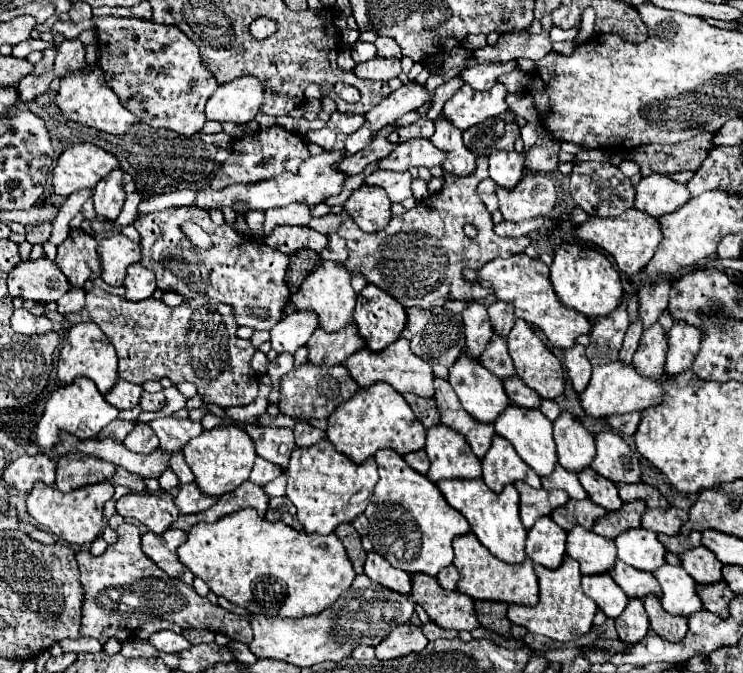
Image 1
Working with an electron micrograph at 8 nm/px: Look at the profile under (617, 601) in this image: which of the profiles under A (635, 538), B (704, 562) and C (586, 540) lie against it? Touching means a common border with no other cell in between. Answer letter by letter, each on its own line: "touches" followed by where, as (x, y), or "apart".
A: apart
B: apart
C: touches (594, 574)

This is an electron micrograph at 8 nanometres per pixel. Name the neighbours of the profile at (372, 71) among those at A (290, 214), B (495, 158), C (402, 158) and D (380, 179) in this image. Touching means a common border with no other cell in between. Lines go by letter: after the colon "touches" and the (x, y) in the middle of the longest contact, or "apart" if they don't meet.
A: apart
B: apart
C: apart
D: apart

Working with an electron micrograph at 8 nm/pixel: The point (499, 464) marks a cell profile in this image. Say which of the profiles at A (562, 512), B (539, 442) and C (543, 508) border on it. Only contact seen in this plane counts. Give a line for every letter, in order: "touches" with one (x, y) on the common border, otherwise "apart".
A: apart
B: touches (518, 454)
C: touches (527, 484)

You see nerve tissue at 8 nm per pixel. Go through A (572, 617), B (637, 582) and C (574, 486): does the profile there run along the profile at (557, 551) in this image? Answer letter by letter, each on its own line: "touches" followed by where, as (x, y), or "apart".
A: touches (548, 566)
B: apart
C: apart

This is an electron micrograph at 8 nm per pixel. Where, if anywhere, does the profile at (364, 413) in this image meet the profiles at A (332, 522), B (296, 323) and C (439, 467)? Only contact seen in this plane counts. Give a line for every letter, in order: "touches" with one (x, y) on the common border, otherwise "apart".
A: touches (346, 454)
B: apart
C: touches (425, 438)

